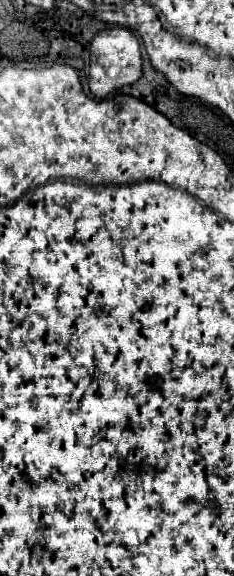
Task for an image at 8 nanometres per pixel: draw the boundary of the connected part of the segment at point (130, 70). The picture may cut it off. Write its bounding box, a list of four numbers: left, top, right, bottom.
[90,28,142,98]

